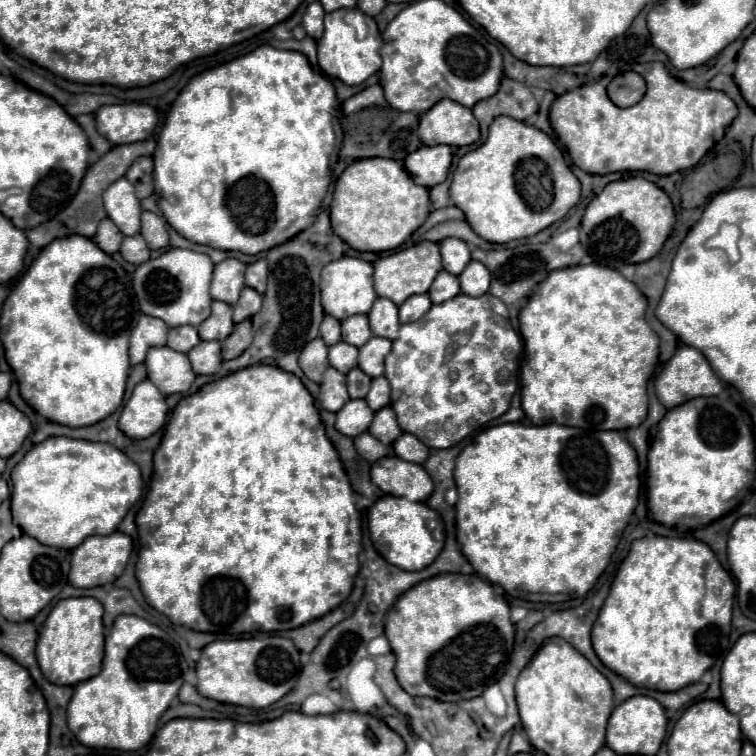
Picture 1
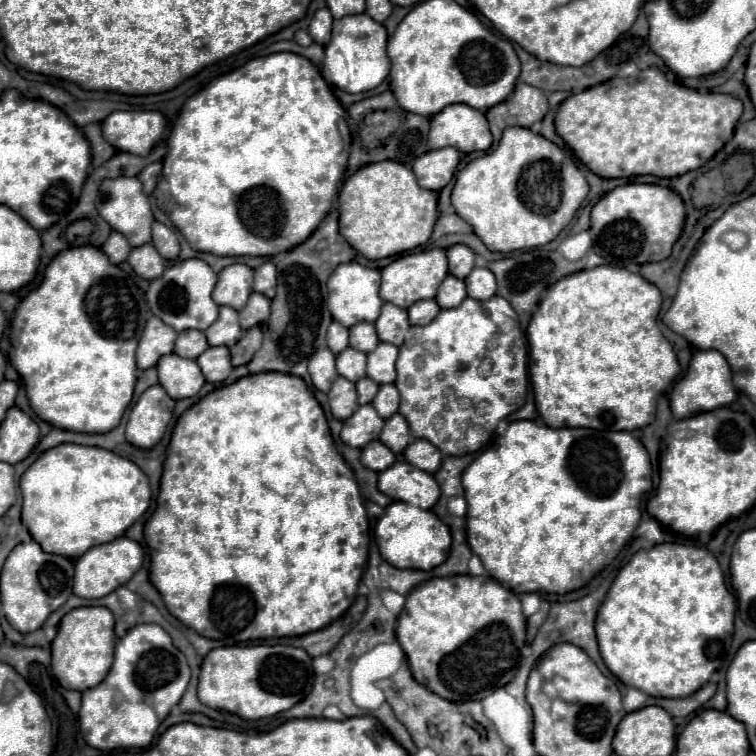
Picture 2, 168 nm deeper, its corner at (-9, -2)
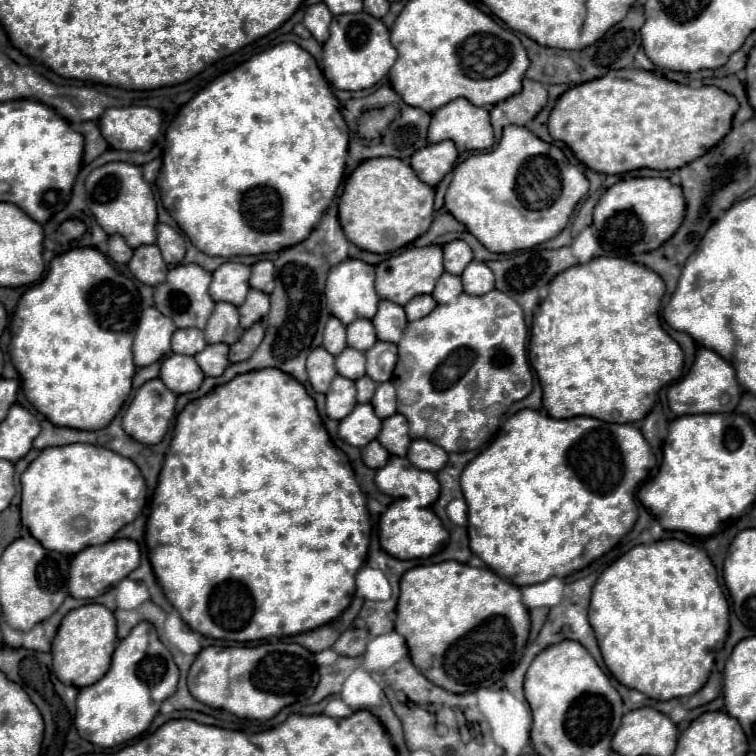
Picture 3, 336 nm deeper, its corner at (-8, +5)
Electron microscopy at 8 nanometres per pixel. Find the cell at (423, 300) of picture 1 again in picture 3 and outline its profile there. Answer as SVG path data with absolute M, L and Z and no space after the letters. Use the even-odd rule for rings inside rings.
M428 294L416 296L416 298L412 298L412 300L404 306L406 318L408 318L410 322L412 322L412 320L418 320L418 318L424 318L424 316L430 314L434 308L436 308L436 300L434 300L432 296L428 296Z

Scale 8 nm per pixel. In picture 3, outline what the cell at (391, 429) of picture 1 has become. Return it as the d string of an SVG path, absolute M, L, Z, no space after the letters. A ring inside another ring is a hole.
M394 414L382 422L382 430L378 434L380 444L388 448L392 456L406 456L410 436L408 436L408 422L402 414Z

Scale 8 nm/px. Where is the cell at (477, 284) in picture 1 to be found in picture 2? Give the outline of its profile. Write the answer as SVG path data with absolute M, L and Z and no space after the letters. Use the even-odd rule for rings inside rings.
M475 267L467 277L465 277L465 285L467 285L467 295L479 301L491 299L497 291L497 281L495 275L485 269L485 267Z

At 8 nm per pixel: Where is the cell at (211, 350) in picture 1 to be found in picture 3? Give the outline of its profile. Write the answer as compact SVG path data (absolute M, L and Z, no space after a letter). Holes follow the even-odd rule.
M208 344L194 356L206 376L220 376L228 368L228 344Z

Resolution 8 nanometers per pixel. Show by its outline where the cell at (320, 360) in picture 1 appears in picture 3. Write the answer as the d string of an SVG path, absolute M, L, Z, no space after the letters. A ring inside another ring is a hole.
M322 346L312 350L308 356L308 376L310 376L310 384L316 392L326 392L330 382L336 376L336 368L334 368L334 356L330 352L326 352Z

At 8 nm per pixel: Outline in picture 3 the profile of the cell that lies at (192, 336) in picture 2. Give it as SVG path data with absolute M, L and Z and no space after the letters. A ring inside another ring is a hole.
M186 328L186 330L176 330L172 336L172 352L176 354L186 354L194 356L206 346L204 332L198 328Z

